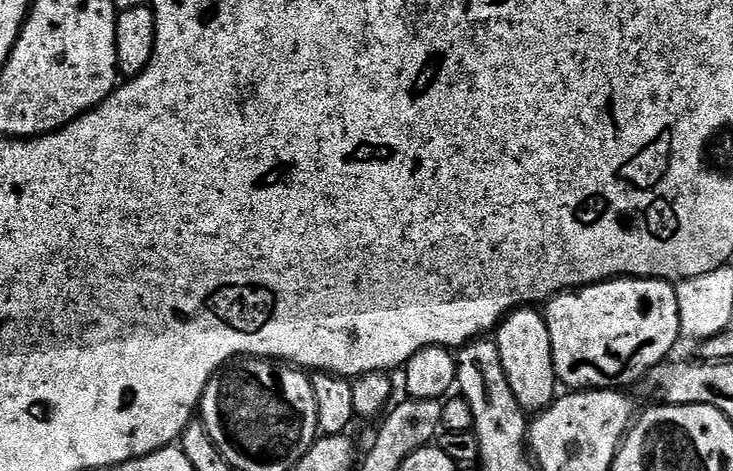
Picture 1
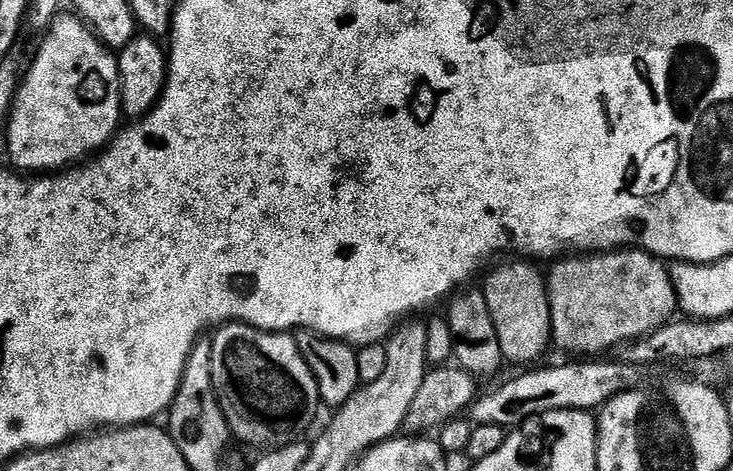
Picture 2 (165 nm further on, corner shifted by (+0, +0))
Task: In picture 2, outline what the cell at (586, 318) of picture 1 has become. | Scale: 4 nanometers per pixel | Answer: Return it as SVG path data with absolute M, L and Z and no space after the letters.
M643 248L572 254L557 259L551 268L546 283L552 344L564 352L577 352L577 357L592 358L607 353L607 348L619 349L677 315L676 292L665 261Z

